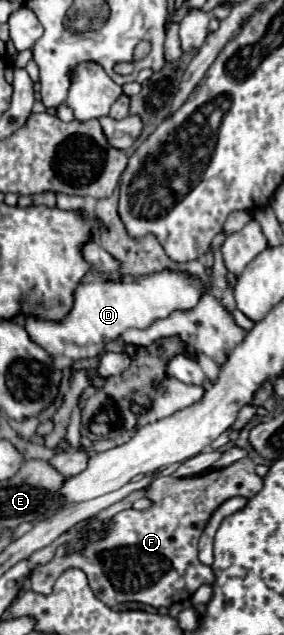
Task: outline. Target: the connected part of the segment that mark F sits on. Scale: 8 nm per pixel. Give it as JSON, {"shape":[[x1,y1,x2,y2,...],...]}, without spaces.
{"shape":[[242,458,228,468,212,470,192,478,158,476,146,490,146,498,152,500,150,508,122,510,102,530,90,532,84,536,84,540,58,546,56,556,46,566,36,566,32,570,30,588,38,594,50,594,54,582,64,570,80,568,86,572,92,592,108,608,122,602,170,608,172,604,182,602,184,596,190,600,202,584,214,584,216,580,212,568,198,560,198,540,212,512,228,498,250,498,260,490,262,478,254,472,254,462,250,458]]}

